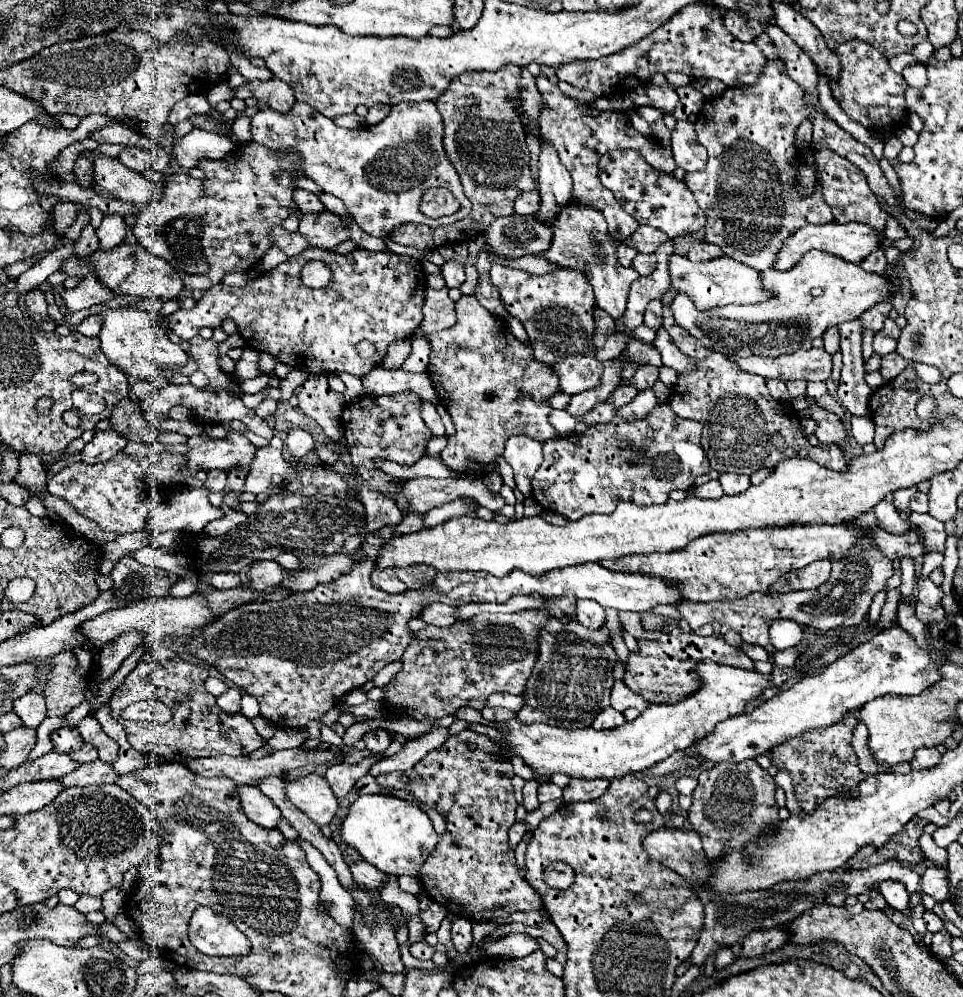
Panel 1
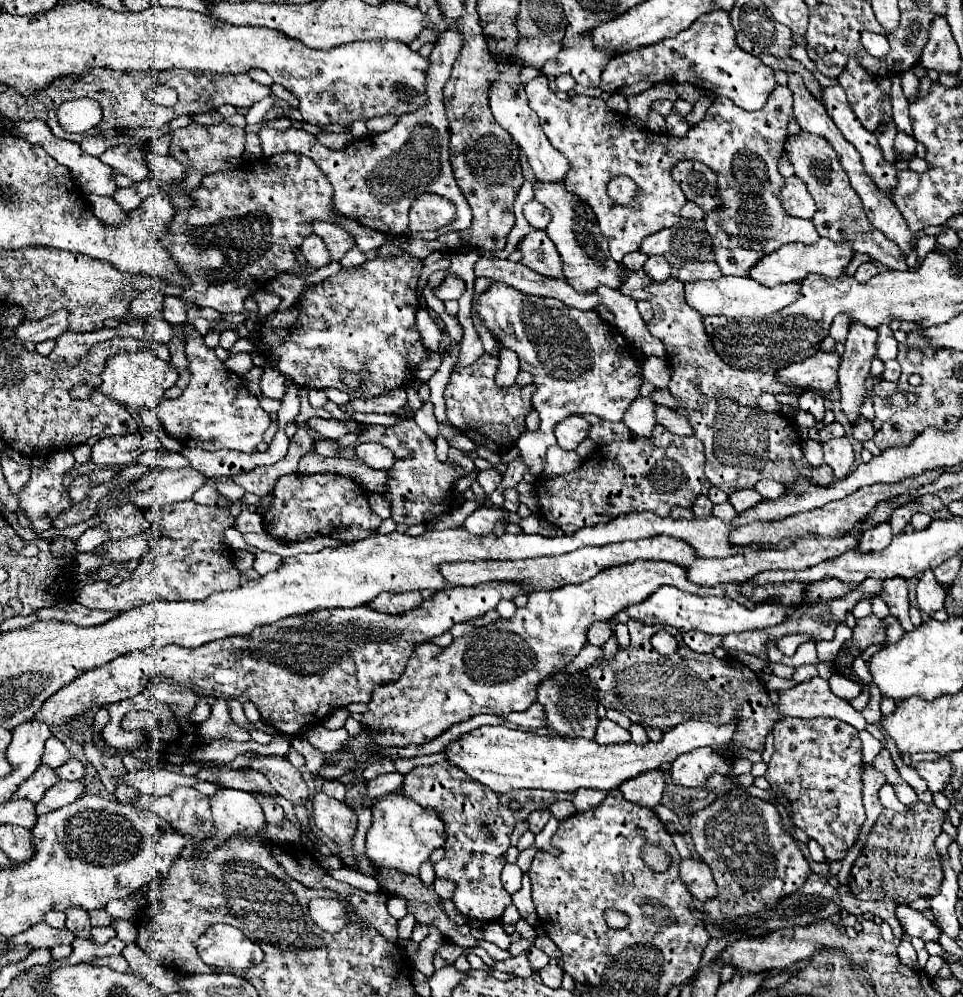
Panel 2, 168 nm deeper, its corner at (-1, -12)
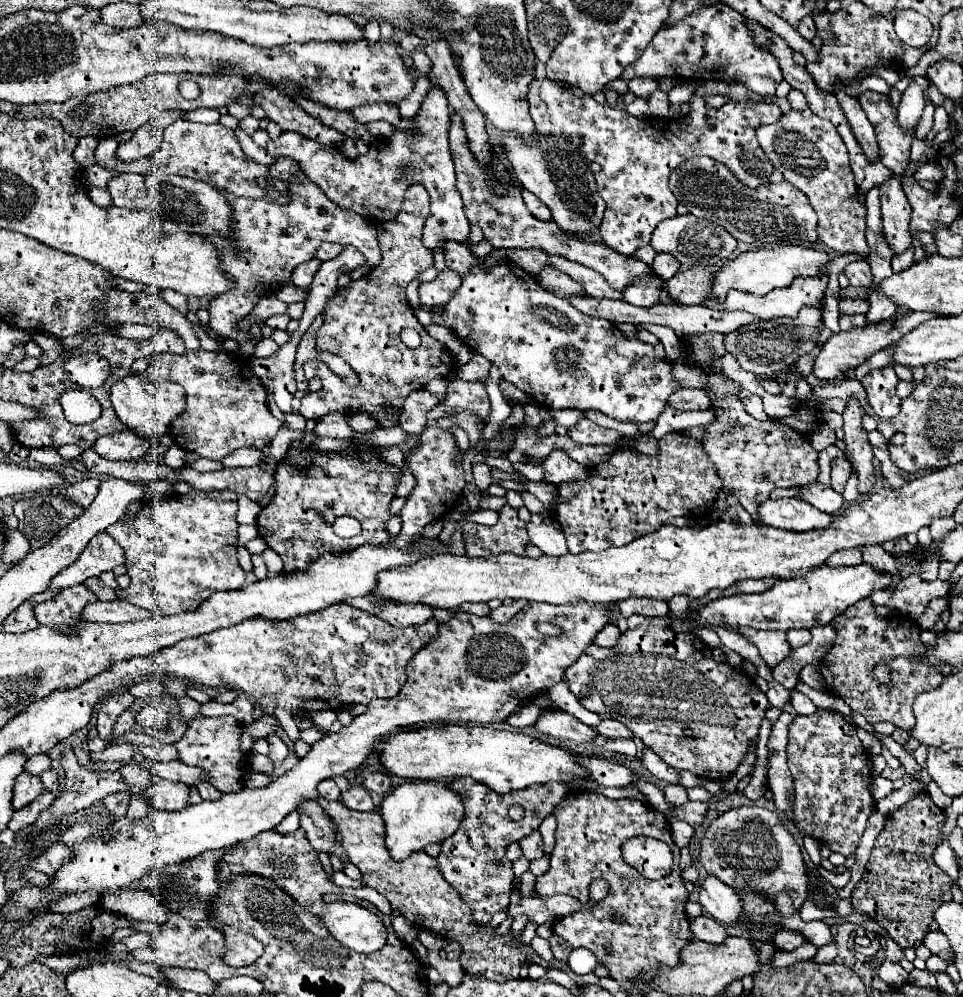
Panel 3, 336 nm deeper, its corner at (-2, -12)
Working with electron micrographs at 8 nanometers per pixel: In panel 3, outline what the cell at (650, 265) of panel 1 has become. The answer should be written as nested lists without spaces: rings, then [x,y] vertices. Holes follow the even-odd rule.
[[[657,253],[651,269],[653,269],[659,277],[663,277],[663,279],[667,281],[667,279],[671,279],[671,277],[679,271],[679,263],[675,261],[675,257],[671,257],[671,255],[667,255],[667,253]]]

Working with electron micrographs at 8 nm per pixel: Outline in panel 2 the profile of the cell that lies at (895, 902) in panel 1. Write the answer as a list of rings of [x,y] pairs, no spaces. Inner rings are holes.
[[[896,905],[896,917],[910,937],[920,937],[924,941],[936,941],[940,937],[940,929],[928,921],[920,911],[908,907],[908,905]]]

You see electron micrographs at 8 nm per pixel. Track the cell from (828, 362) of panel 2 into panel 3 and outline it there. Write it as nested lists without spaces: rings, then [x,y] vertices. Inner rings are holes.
[[[907,313],[907,315],[895,315],[895,319],[891,319],[891,323],[867,323],[863,329],[851,329],[851,331],[841,331],[837,335],[833,335],[821,349],[819,357],[815,359],[815,367],[813,367],[813,375],[823,379],[823,381],[833,381],[837,377],[843,377],[843,371],[847,367],[859,367],[861,363],[865,363],[873,353],[897,343],[907,331],[911,331],[913,327],[917,327],[919,323],[933,319],[937,315],[927,315],[927,313]]]

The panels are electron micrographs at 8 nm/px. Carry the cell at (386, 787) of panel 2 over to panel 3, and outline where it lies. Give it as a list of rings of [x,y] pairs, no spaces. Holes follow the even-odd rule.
[[[357,785],[357,787],[351,787],[347,791],[341,791],[341,797],[339,801],[349,807],[349,809],[355,809],[355,811],[373,811],[375,805],[373,805],[373,799],[371,799],[371,793]]]

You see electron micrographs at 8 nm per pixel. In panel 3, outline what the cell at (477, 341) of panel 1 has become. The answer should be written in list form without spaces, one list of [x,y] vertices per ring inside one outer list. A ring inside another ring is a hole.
[[[455,379],[447,385],[447,399],[443,405],[437,405],[427,414],[429,423],[439,419],[439,415],[445,413],[459,413],[459,411],[473,411],[477,413],[483,421],[489,419],[489,399],[487,399],[487,391],[485,385],[481,381],[463,381],[463,379]]]

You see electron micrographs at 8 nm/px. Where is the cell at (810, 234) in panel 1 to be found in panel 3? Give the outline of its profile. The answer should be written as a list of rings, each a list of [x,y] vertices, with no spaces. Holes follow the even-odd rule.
[[[789,245],[789,247],[775,247],[775,249],[753,249],[753,251],[745,251],[739,257],[727,261],[727,265],[723,265],[717,273],[715,279],[711,283],[711,293],[709,297],[723,303],[723,299],[727,297],[727,293],[731,289],[737,291],[747,291],[753,295],[765,295],[773,289],[779,287],[787,287],[791,285],[793,279],[797,277],[813,277],[819,273],[819,267],[823,263],[827,263],[831,257],[823,251],[815,251],[815,249],[807,249],[807,247],[797,247],[797,245]]]

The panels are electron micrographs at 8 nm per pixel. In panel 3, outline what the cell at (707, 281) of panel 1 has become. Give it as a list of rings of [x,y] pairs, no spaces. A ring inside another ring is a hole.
[[[819,273],[815,277],[799,277],[795,279],[789,287],[783,289],[773,289],[771,293],[759,297],[759,295],[751,295],[751,293],[743,293],[743,291],[729,291],[725,303],[717,303],[713,299],[707,299],[705,305],[711,309],[719,309],[719,311],[735,311],[735,309],[743,309],[747,313],[753,313],[761,319],[775,319],[775,317],[795,317],[799,315],[799,311],[803,307],[819,307],[823,297],[825,297],[825,289],[827,289],[827,275]]]

